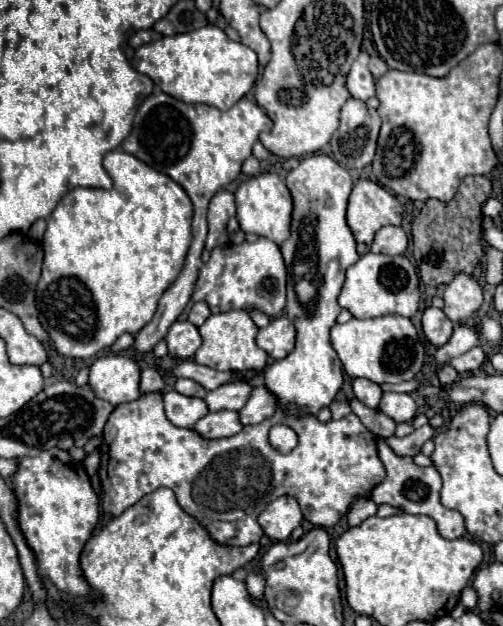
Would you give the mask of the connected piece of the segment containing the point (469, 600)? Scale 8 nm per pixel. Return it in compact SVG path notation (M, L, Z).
M467 586L467 588L461 592L459 604L465 606L467 610L473 610L473 608L477 606L477 592L473 592L473 586Z

